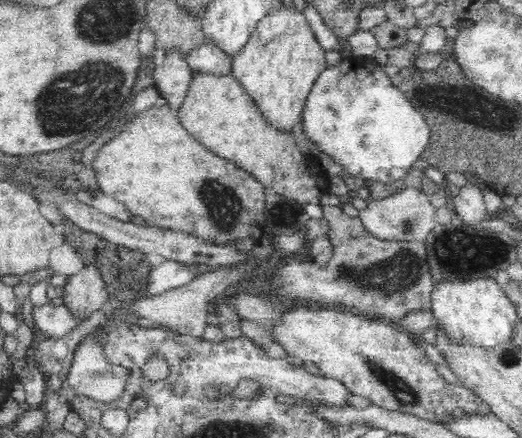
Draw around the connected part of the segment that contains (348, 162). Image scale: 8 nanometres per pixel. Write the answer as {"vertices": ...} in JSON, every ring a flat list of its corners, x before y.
{"vertices":[[355,56,343,58,335,66,326,66,307,96,302,113,302,129,306,137,335,161,340,161,342,171,373,182,393,183,409,173,423,149,429,143,429,126,425,116,395,87,379,63]]}

